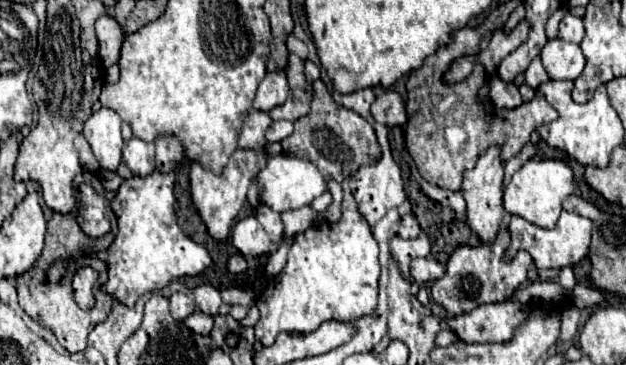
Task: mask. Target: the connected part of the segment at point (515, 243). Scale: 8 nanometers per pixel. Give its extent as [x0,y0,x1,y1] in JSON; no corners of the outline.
[506,211,592,269]

